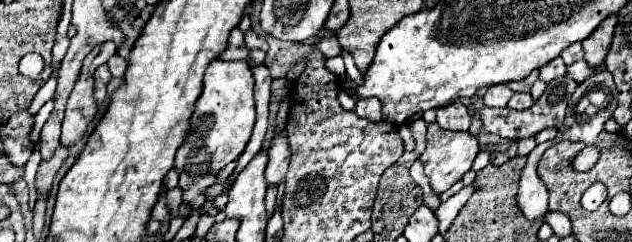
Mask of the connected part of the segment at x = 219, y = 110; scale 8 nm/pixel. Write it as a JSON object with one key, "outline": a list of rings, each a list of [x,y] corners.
{"outline":[[[215,59],[205,71],[203,93],[195,103],[195,111],[189,121],[189,133],[175,155],[183,201],[191,203],[193,209],[199,209],[205,203],[205,189],[215,183],[215,173],[227,163],[235,161],[251,137],[255,125],[253,83],[253,73],[247,61]]]}

